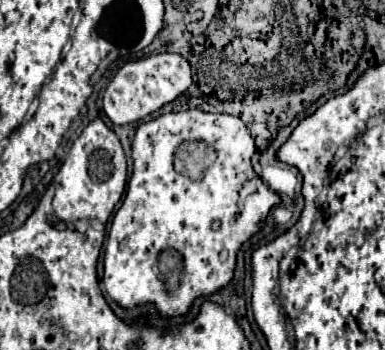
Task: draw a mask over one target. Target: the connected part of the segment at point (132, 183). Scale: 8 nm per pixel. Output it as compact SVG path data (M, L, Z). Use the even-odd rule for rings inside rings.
M185 110L185 112L161 114L149 122L139 124L135 138L133 138L133 174L129 178L123 204L113 216L111 230L107 236L107 248L105 248L105 278L103 278L103 282L105 282L105 290L111 300L115 300L123 308L133 308L133 306L139 306L141 302L151 302L161 316L183 316L183 314L187 314L187 310L191 308L195 298L209 296L209 294L221 290L233 278L237 250L241 248L243 242L247 242L259 230L259 226L265 220L265 216L269 214L269 210L281 202L281 198L273 190L269 190L261 182L261 178L253 172L253 168L251 168L253 152L255 152L255 142L249 134L249 128L241 122L241 118L229 116L229 114L209 114L209 112L201 112L201 110ZM175 154L181 154L181 170L175 168ZM213 222L221 222L221 226L217 230L213 230ZM165 250L177 250L183 256L183 274L185 276L181 278L181 284L175 290L169 290L167 284L157 276L157 258Z

